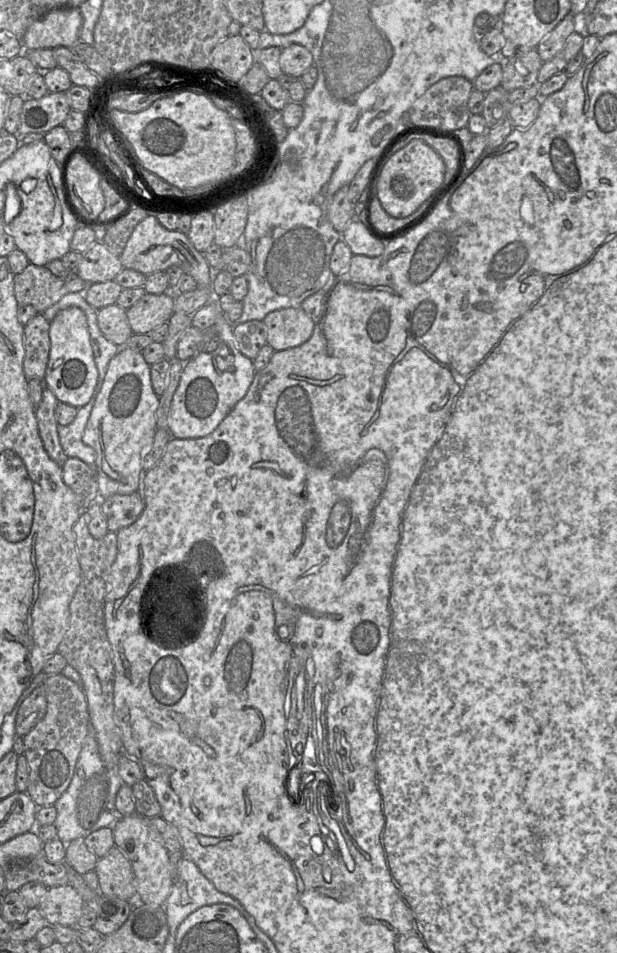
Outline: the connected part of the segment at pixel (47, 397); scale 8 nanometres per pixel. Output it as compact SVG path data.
M44 388L41 402L35 408L35 417L44 449L51 459L62 466L68 457L64 454L58 437L58 424L55 419L57 403L54 394L48 388Z

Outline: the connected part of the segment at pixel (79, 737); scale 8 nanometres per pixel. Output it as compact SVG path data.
M61 673L45 676L41 684L47 700L46 713L23 737L24 756L28 763L26 793L37 807L52 806L71 783L76 763L90 732L88 705L83 688Z

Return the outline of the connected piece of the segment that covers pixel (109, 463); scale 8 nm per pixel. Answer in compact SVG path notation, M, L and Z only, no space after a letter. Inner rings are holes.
M120 347L108 363L104 381L87 421L82 442L96 452L99 498L142 491L142 460L157 429L159 396L154 392L150 367L141 351Z

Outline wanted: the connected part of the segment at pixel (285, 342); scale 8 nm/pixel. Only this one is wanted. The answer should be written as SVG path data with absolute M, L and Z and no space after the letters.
M282 308L268 313L263 322L266 326L267 345L271 346L275 351L283 351L294 348L307 342L312 336L314 329L314 321L301 308Z

